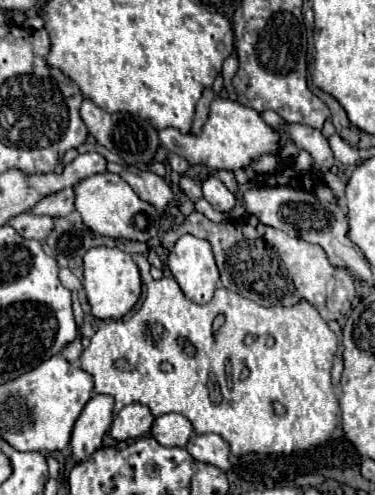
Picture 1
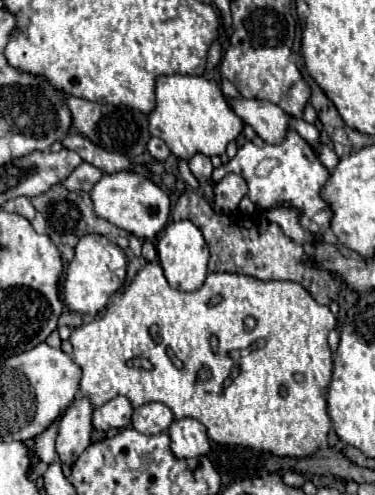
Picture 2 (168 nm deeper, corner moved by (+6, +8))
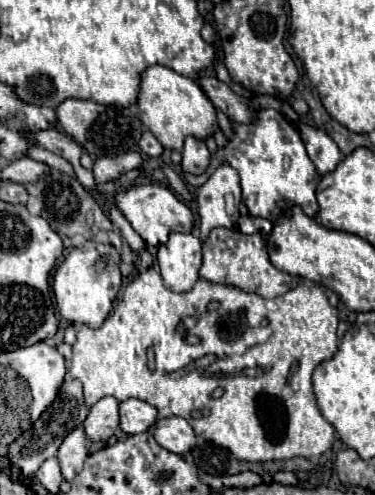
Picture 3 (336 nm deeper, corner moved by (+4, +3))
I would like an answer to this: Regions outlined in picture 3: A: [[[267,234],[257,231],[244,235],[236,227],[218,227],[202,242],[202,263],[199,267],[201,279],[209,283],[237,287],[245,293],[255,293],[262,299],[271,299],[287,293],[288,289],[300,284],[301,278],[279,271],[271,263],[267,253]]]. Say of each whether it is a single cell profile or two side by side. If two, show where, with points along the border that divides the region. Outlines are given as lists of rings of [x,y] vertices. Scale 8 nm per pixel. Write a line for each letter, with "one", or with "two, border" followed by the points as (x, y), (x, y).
A: one

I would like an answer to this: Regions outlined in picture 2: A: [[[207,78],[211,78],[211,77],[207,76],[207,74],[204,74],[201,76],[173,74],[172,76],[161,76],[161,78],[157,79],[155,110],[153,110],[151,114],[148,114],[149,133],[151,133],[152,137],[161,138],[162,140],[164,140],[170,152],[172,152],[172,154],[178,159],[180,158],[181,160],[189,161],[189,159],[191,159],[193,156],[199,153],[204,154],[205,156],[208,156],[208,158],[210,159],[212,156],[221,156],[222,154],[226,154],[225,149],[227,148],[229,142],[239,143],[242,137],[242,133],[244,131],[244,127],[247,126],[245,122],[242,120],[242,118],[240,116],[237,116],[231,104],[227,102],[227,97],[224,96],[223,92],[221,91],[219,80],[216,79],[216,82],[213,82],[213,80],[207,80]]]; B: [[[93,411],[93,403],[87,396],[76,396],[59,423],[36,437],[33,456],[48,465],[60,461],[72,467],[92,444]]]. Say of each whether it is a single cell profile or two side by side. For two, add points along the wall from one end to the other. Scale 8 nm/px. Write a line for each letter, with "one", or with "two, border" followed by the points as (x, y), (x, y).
A: one
B: two, border (58, 423), (55, 436), (55, 450), (59, 460)

